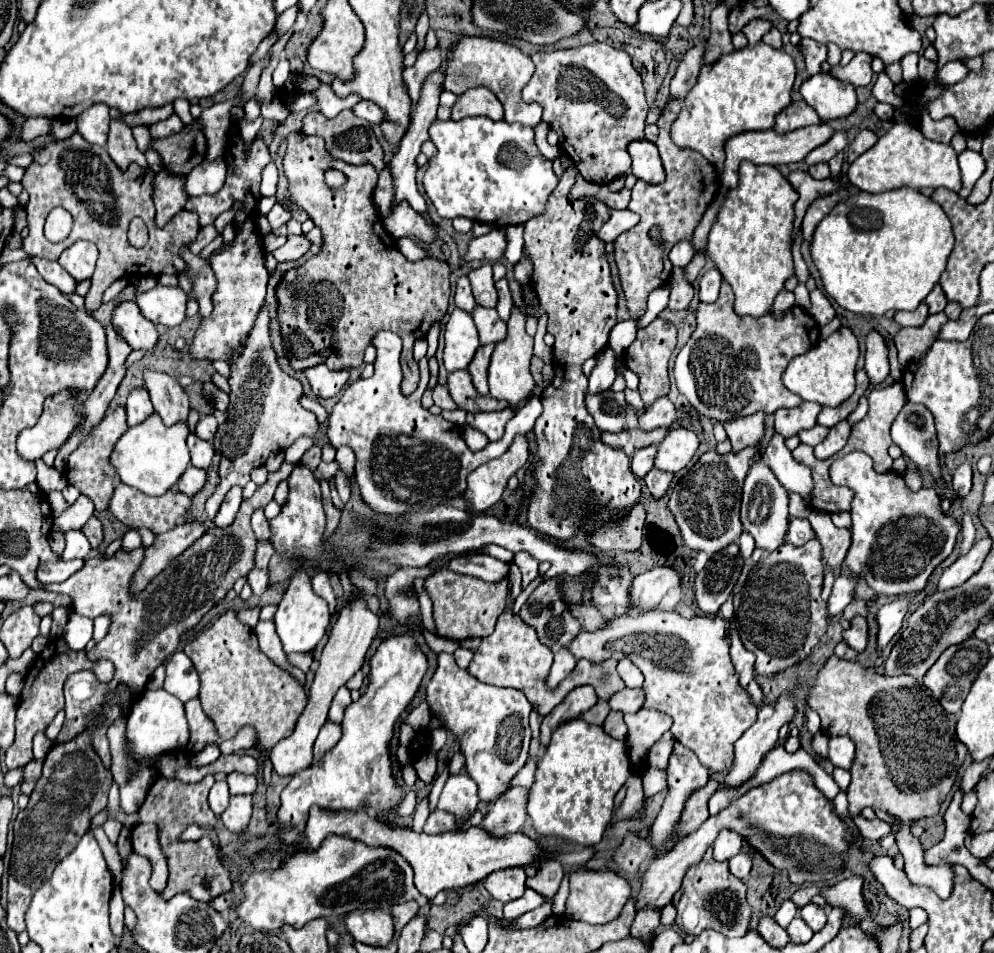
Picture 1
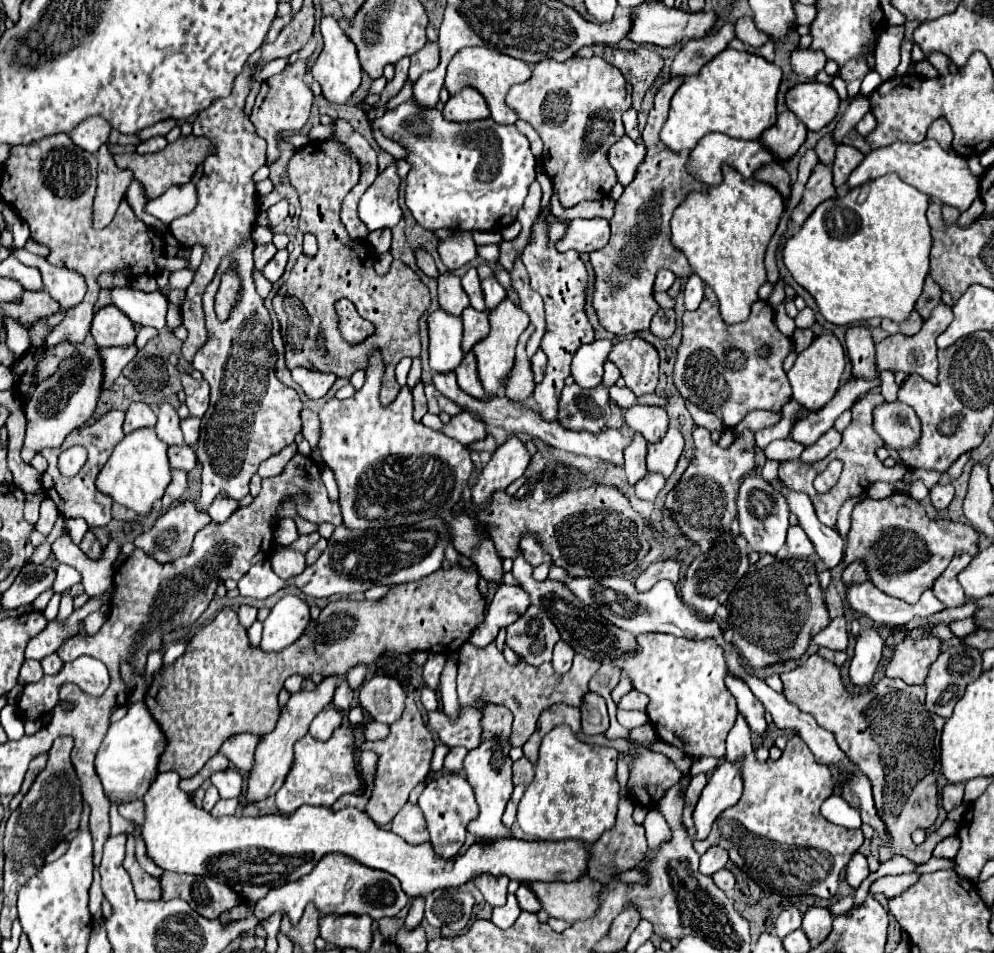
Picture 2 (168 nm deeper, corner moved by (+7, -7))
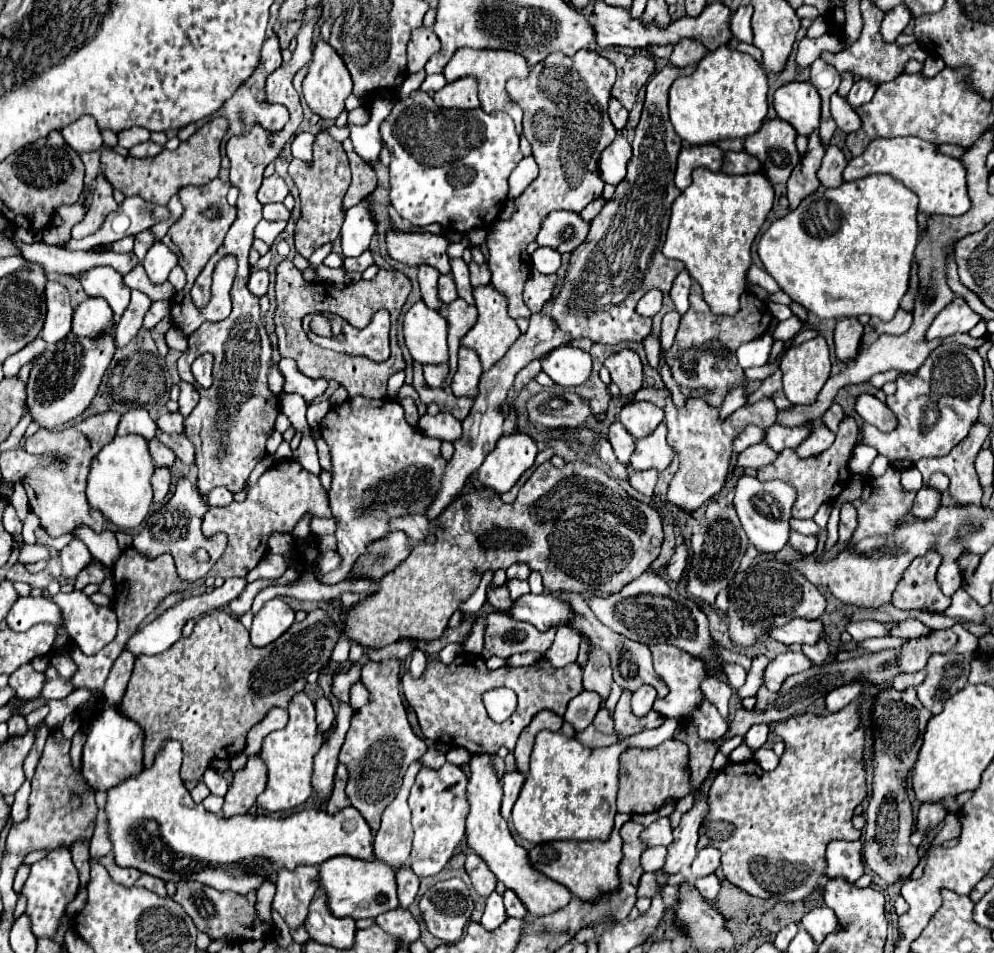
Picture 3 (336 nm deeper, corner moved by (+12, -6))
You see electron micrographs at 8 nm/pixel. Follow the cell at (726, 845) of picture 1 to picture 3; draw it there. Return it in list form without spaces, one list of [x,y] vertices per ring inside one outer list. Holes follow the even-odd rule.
[[[702,848],[692,864],[692,876],[702,878],[708,874],[714,874],[714,870],[720,866],[720,850],[716,848]]]

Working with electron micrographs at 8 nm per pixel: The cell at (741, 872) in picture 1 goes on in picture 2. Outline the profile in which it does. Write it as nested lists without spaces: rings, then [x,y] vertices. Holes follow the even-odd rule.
[[[729,869],[717,871],[717,873],[713,875],[713,881],[715,881],[715,885],[717,885],[719,889],[723,889],[723,891],[733,889],[733,885],[735,885],[735,877],[733,877],[733,873],[731,873]]]

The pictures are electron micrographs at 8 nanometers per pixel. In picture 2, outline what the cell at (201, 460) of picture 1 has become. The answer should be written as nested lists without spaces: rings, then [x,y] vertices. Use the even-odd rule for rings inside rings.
[[[181,445],[181,447],[169,447],[169,463],[173,469],[183,469],[183,471],[191,471],[197,467],[197,455],[189,445]]]

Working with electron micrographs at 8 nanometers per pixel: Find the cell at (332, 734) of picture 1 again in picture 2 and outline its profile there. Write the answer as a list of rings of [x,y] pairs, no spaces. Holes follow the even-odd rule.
[[[327,707],[313,719],[309,727],[309,735],[317,741],[327,741],[341,723],[343,723],[343,715],[333,707]]]

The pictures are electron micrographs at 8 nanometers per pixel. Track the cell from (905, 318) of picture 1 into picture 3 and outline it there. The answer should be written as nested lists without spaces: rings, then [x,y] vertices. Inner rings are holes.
[[[898,310],[892,320],[882,322],[878,318],[870,318],[870,324],[878,334],[904,334],[904,330],[908,330],[912,324],[912,314],[906,310]]]

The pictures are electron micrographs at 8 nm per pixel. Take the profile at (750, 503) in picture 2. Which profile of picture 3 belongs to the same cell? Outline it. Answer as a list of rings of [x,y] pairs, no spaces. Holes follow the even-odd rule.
[[[742,476],[736,484],[734,508],[742,522],[742,528],[748,540],[756,546],[758,552],[780,552],[790,538],[790,518],[792,518],[792,502],[796,502],[796,490],[786,482],[772,480],[760,482],[752,476]]]

